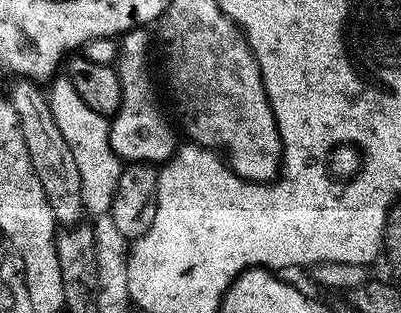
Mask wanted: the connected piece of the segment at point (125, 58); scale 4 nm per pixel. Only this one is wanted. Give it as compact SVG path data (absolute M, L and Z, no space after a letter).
M138 27L136 29L130 29L128 33L124 34L120 38L119 41L119 52L117 54L117 59L115 62L115 68L117 71L117 74L119 75L119 79L121 80L121 105L119 108L117 108L116 113L112 114L111 120L109 121L109 142L111 143L111 147L115 151L115 155L119 158L121 158L122 162L128 163L128 162L148 162L148 163L164 163L169 160L170 157L173 156L178 144L179 144L179 138L176 137L175 134L173 134L173 129L171 126L169 126L169 121L167 118L164 117L163 114L161 114L161 109L159 106L157 106L157 93L155 90L153 90L153 77L151 74L149 74L149 41L151 45L151 37L149 34L149 37L144 28Z

